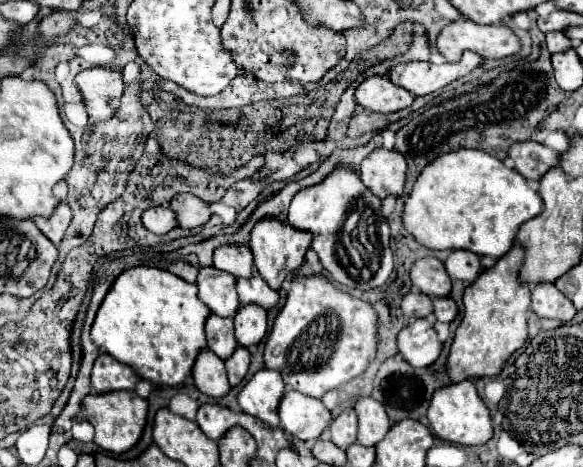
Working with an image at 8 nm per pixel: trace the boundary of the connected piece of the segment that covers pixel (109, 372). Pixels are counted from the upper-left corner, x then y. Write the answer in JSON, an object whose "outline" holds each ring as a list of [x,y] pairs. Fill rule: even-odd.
{"outline":[[[100,354],[92,368],[92,388],[94,394],[106,394],[114,390],[134,390],[136,386],[136,374],[128,370],[122,362],[116,362],[116,358],[108,354]]]}

